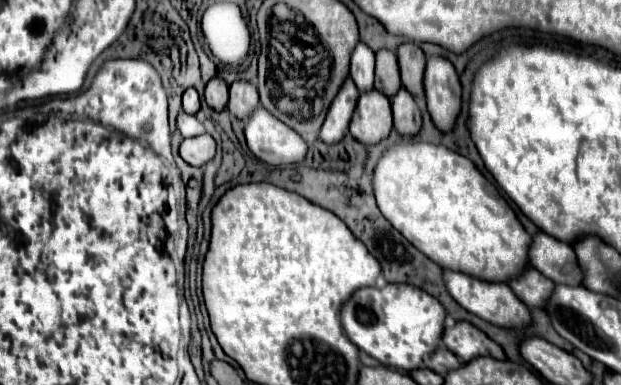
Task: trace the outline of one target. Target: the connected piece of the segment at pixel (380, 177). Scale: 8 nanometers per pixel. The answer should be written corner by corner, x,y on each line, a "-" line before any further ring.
401,142
391,146
377,162
373,176
375,198
383,216
427,258
437,262
445,270
463,272
483,282
507,282
517,278
523,268
529,268
531,234
521,226
517,214
497,188
475,168
475,164
445,148
427,142

